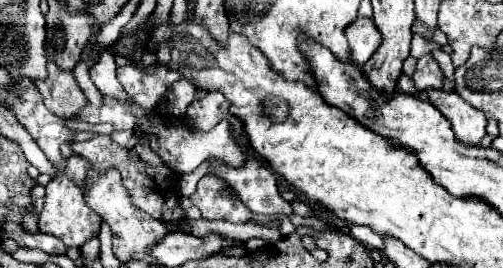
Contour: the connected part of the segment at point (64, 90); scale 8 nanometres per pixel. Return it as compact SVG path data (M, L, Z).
M51 58L47 62L47 72L47 80L37 84L39 92L43 94L45 106L55 116L65 116L65 120L75 118L77 112L81 112L81 108L87 104L87 98L75 82L73 72L59 70Z

